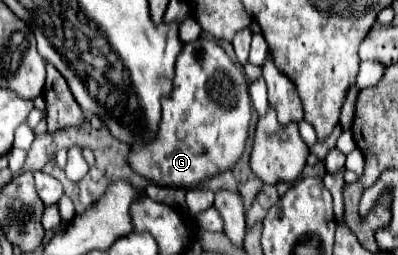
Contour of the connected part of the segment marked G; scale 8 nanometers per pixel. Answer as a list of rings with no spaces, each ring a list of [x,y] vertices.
[[[197,38],[189,44],[183,44],[183,50],[175,62],[173,90],[161,100],[161,122],[153,140],[145,144],[133,144],[127,156],[127,164],[133,166],[133,172],[151,180],[157,186],[167,188],[195,188],[205,180],[233,170],[245,150],[251,122],[251,98],[249,98],[249,80],[245,72],[239,70],[225,50],[211,38]]]

